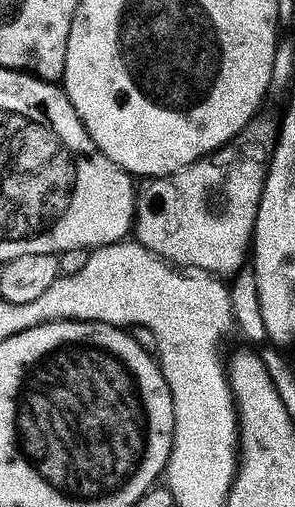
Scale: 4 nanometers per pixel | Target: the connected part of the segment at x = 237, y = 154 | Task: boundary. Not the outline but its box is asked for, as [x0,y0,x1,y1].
[134,125,274,277]

